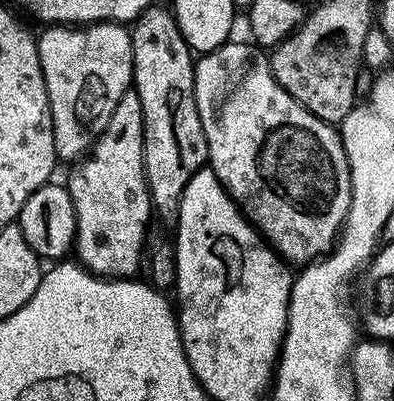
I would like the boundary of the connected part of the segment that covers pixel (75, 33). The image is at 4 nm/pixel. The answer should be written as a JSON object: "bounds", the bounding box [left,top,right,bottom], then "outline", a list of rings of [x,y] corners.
{"bounds":[36,22,132,164],"outline":[[[89,22],[87,24],[52,24],[36,38],[38,56],[42,64],[42,76],[46,80],[46,96],[50,100],[50,116],[52,117],[52,131],[54,132],[54,148],[56,149],[57,159],[64,158],[69,164],[83,159],[91,151],[92,146],[99,140],[101,132],[110,124],[110,116],[114,108],[118,108],[118,100],[132,86],[132,31],[127,25],[118,22]]]}

